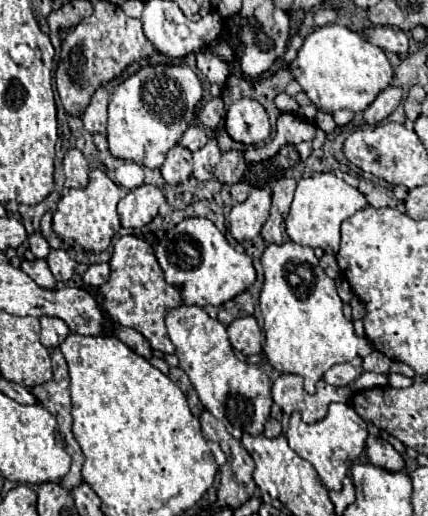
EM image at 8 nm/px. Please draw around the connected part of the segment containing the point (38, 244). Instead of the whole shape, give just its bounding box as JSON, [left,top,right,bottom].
[29,231,51,259]

